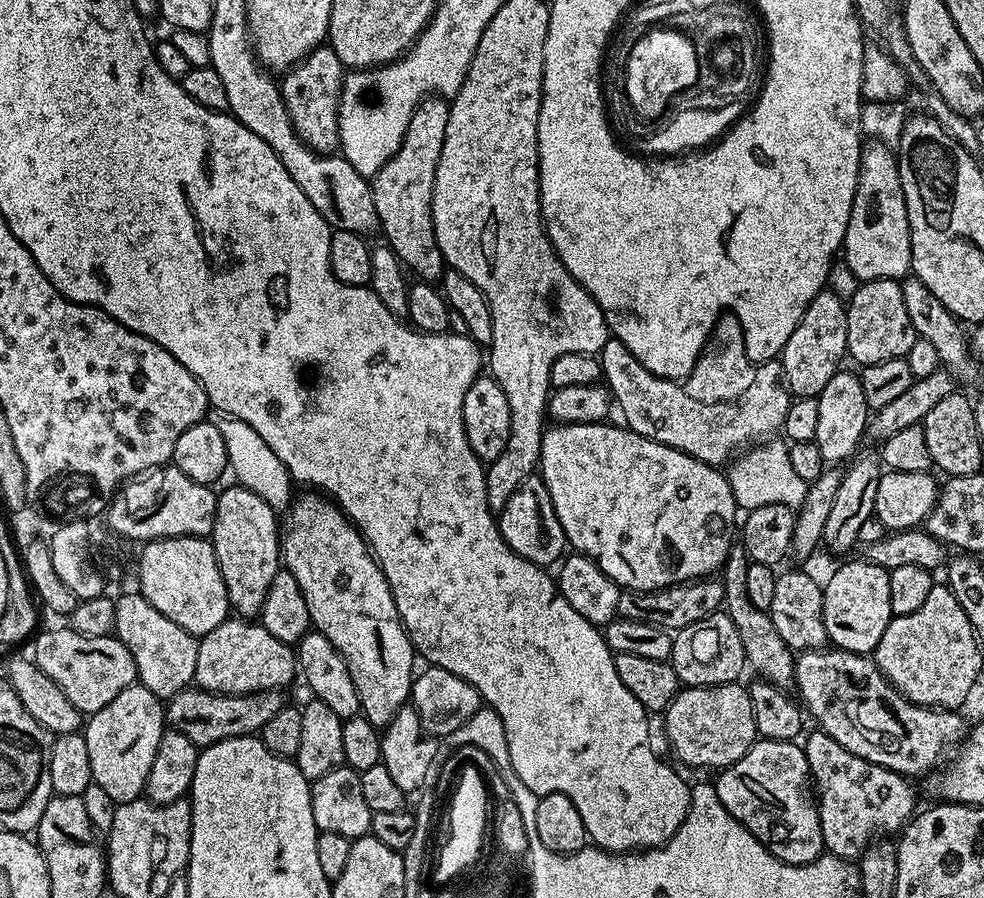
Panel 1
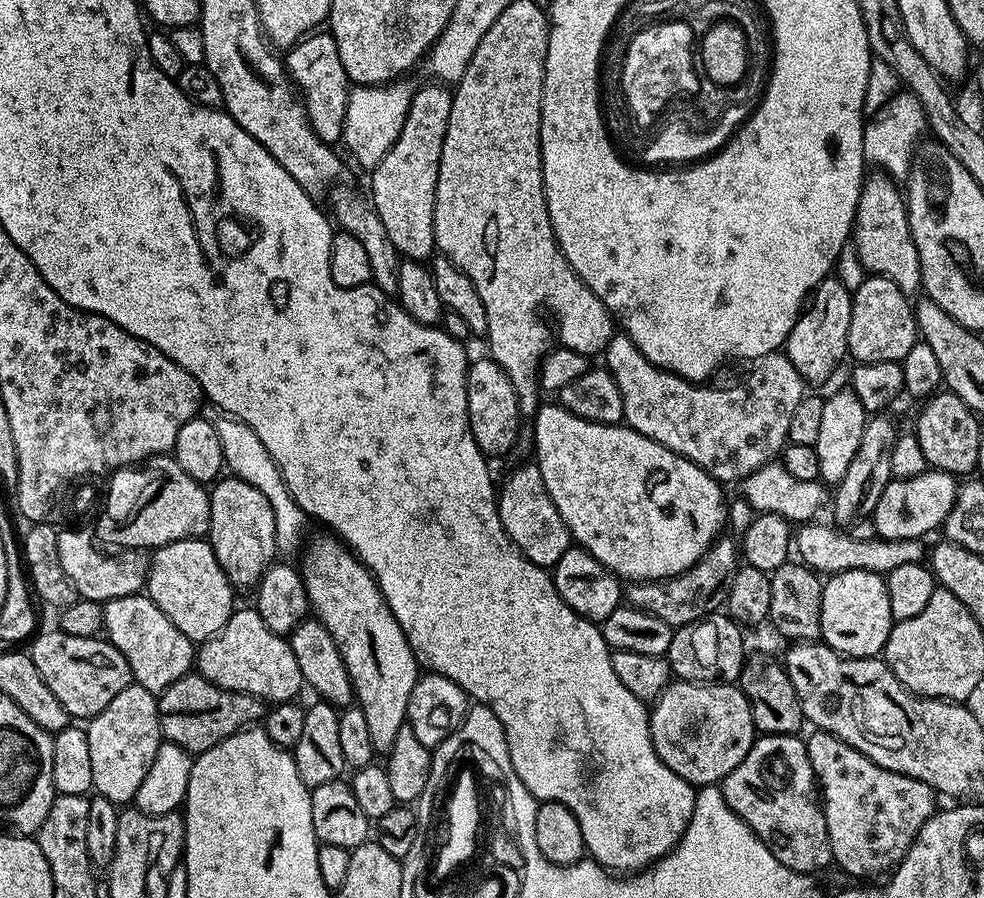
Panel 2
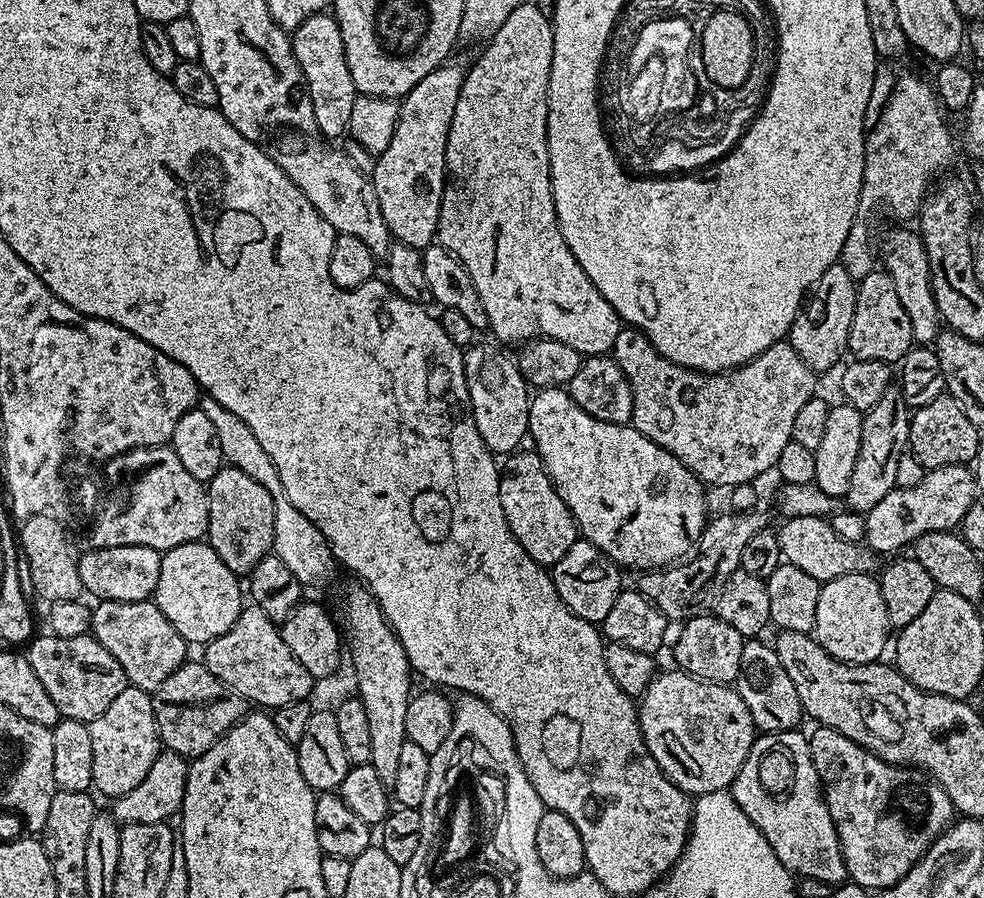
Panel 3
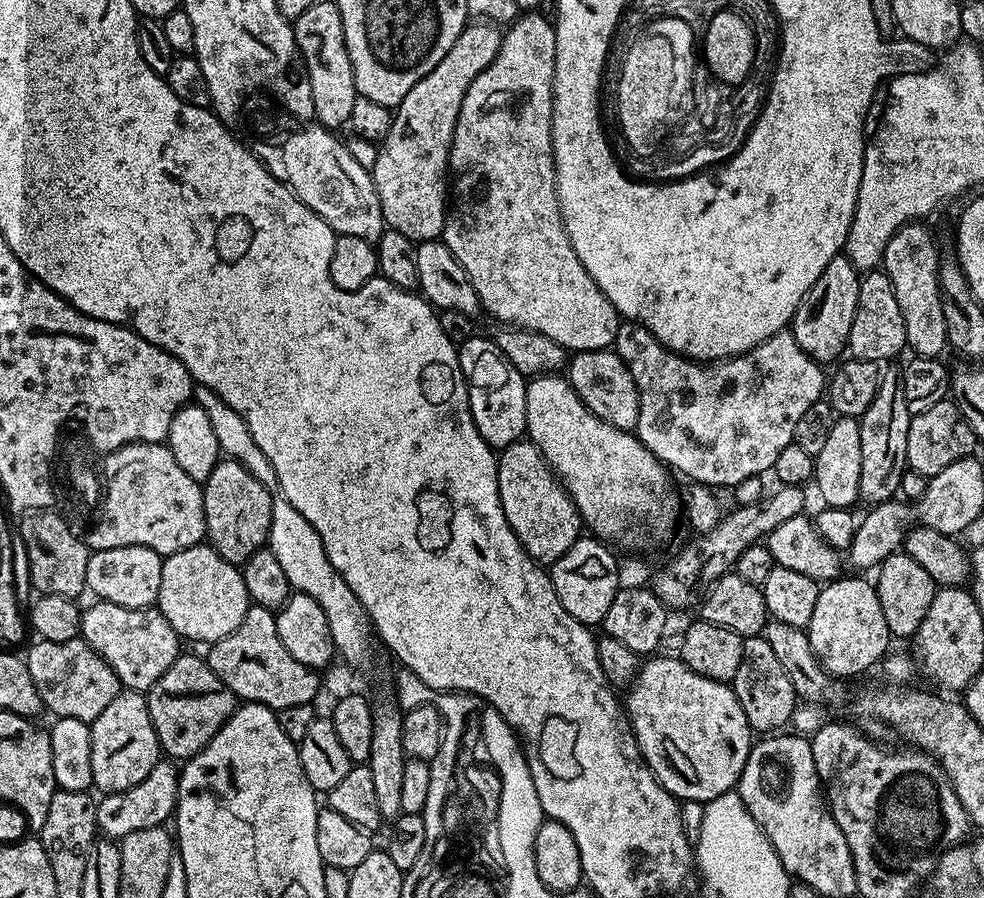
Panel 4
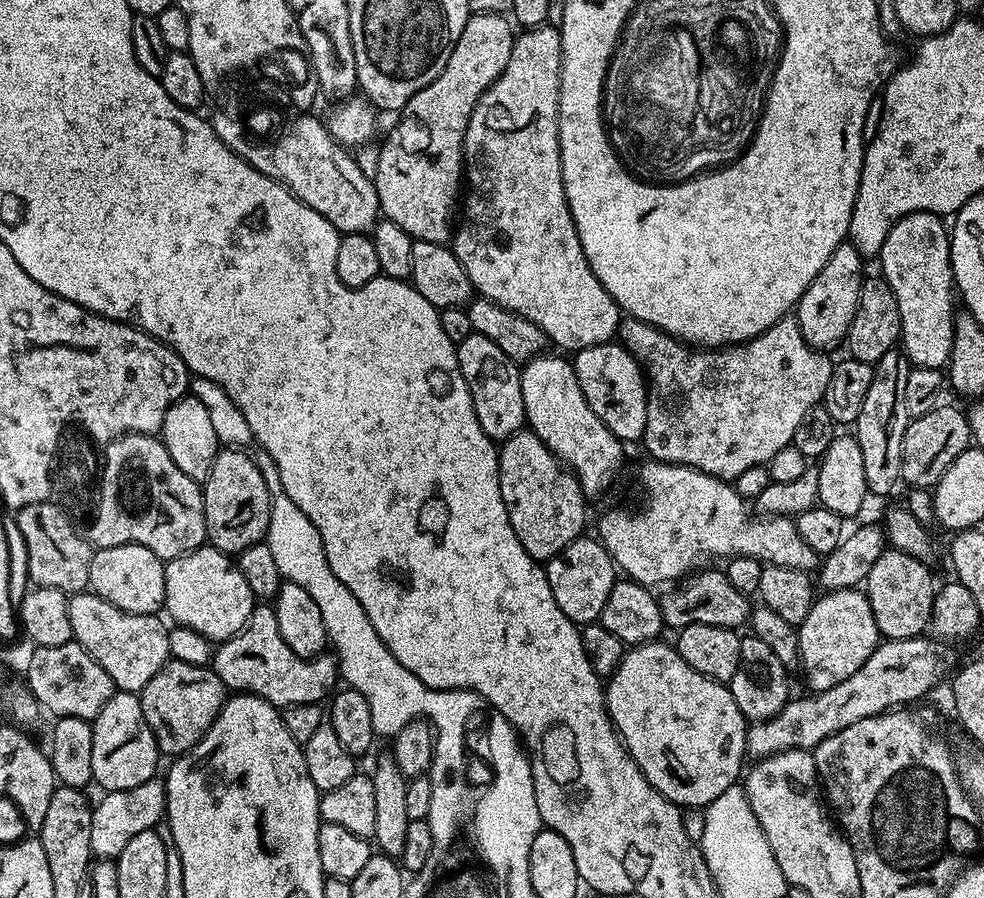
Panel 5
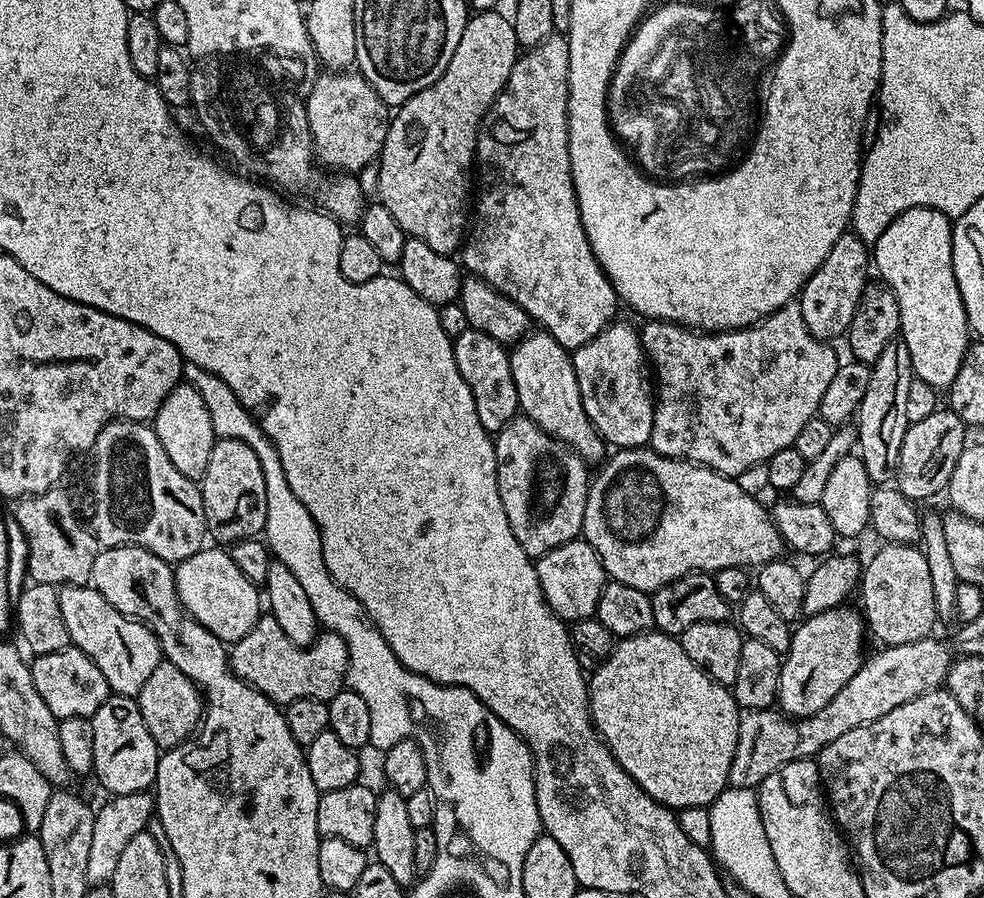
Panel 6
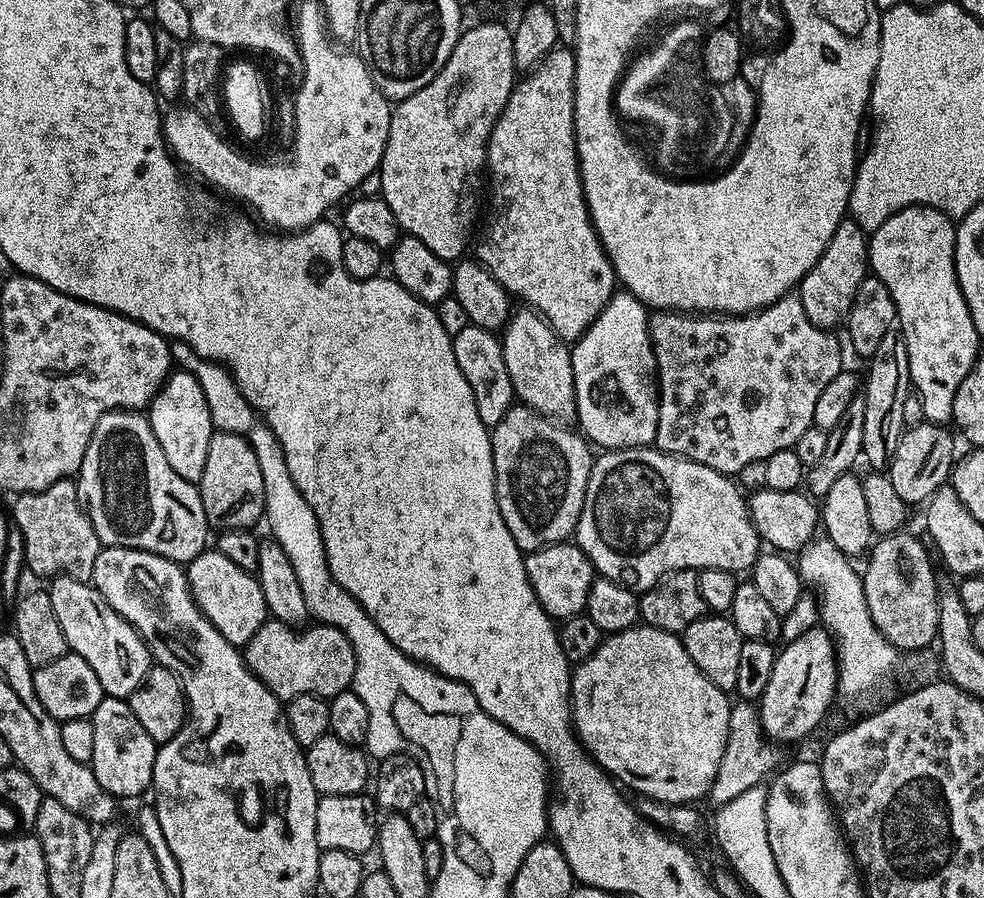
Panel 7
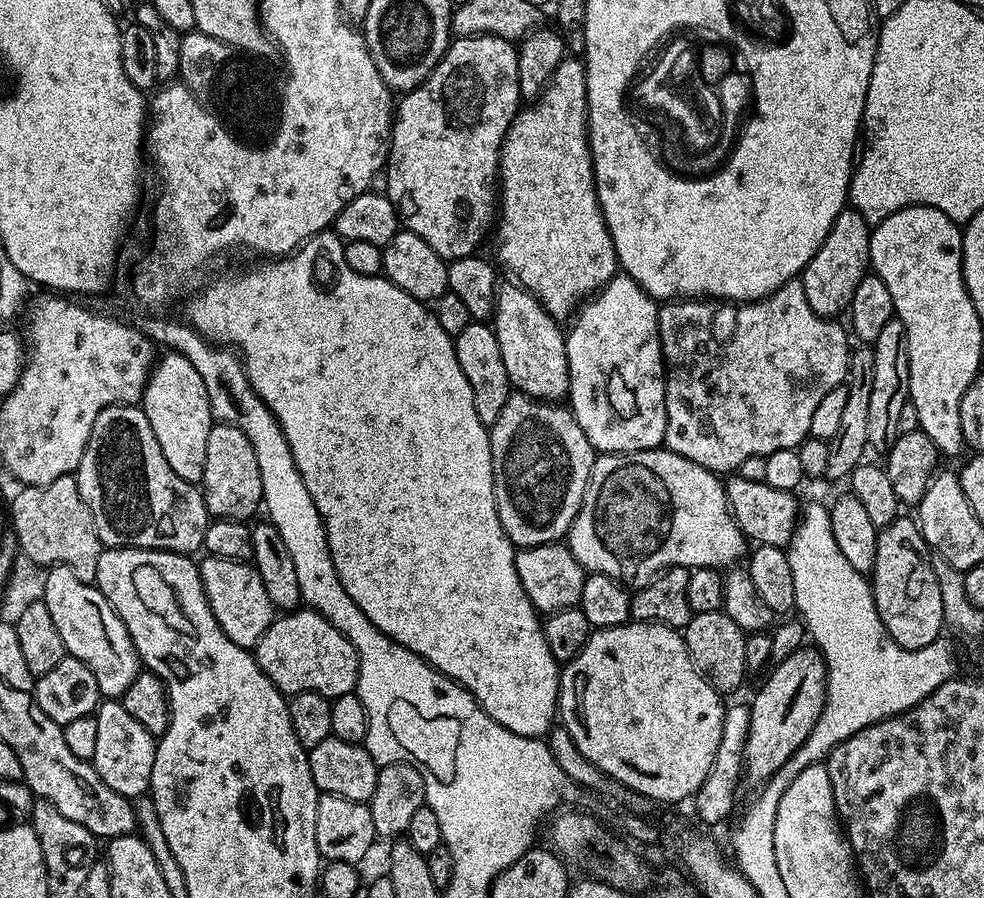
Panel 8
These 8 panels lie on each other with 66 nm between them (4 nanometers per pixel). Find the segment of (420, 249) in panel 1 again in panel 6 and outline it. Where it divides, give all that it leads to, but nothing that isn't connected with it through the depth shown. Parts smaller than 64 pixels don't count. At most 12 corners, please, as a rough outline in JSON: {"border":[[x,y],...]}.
{"border":[[467,17],[440,77],[395,109],[379,203],[452,256],[484,115],[518,55]]}

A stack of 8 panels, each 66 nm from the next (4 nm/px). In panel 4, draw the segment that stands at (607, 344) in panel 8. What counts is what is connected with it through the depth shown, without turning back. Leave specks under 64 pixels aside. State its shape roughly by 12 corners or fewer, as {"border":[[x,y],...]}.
{"border":[[614,350],[576,352],[566,378],[580,401],[623,432],[638,390]]}

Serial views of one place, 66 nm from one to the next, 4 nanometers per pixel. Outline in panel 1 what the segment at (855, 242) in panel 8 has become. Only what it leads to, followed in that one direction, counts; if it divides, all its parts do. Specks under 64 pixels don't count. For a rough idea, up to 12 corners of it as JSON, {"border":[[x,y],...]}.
{"border":[[822,291],[782,353],[793,397],[819,396],[846,360],[845,301]]}

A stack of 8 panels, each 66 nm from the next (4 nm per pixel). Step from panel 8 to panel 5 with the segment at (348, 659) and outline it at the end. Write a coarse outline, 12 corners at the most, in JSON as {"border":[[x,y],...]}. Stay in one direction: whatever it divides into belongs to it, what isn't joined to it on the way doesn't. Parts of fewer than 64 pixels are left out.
{"border":[[276,609],[215,649],[225,689],[281,710],[327,701],[335,655],[286,646]]}

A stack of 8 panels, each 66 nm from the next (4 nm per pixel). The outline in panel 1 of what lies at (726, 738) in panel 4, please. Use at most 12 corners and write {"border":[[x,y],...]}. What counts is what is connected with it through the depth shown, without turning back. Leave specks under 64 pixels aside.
{"border":[[740,682],[681,687],[662,720],[673,754],[726,769],[758,739]]}

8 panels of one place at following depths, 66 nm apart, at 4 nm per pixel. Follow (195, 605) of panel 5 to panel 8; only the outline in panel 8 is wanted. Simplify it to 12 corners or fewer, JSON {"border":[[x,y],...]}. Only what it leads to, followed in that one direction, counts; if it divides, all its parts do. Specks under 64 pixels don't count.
{"border":[[205,555],[200,581],[230,642],[255,649],[274,619],[258,570]]}

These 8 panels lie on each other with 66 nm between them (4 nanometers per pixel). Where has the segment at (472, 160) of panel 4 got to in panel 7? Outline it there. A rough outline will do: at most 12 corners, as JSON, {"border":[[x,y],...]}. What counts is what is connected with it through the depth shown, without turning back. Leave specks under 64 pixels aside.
{"border":[[576,54],[517,79],[475,259],[565,342],[618,288],[584,200]]}

